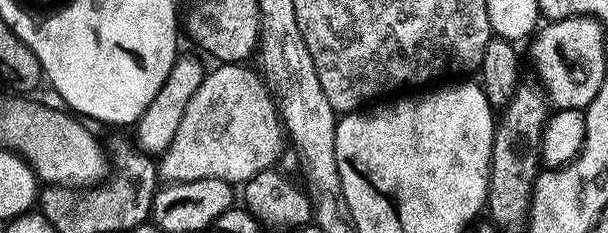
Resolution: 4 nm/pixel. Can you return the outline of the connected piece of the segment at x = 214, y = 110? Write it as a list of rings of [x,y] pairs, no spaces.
[[[219,64],[216,70],[204,73],[203,82],[193,92],[181,124],[177,124],[177,134],[173,142],[157,162],[157,174],[164,183],[205,180],[217,177],[232,184],[248,182],[252,176],[262,170],[270,170],[276,165],[279,153],[285,142],[285,127],[281,115],[271,97],[264,79],[255,74],[247,64]]]

